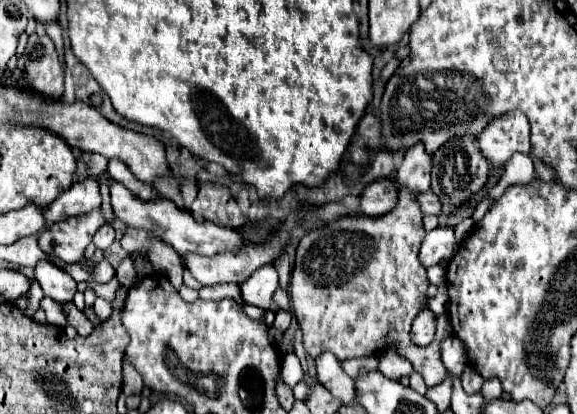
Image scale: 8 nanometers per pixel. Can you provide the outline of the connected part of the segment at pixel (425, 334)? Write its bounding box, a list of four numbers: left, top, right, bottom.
[411,309,437,345]

